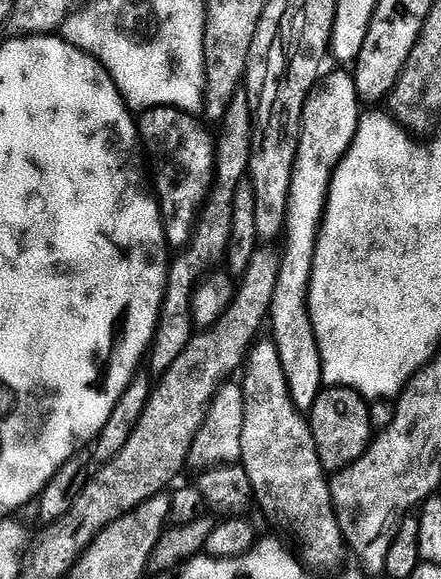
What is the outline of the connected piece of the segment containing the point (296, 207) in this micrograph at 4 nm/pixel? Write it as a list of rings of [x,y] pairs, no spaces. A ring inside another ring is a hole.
[[[345,69],[337,70],[341,71],[329,75],[327,73],[309,92],[302,111],[296,159],[292,167],[286,205],[284,232],[287,241],[268,318],[273,333],[271,341],[279,351],[288,391],[291,393],[293,404],[302,413],[307,413],[313,407],[315,397],[325,383],[322,377],[321,354],[309,311],[309,285],[313,271],[314,249],[320,234],[320,226],[324,222],[333,172],[349,151],[354,135],[358,131],[361,116],[361,102],[356,91],[354,74]]]

